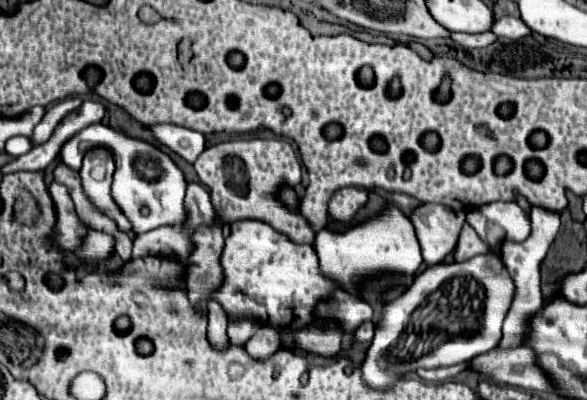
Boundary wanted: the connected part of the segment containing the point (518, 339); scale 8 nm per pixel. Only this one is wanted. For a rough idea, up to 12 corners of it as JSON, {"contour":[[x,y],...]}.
{"contour":[[532,206],[532,234],[504,240],[500,258],[516,284],[502,348],[522,346],[544,304],[540,264],[560,214]]}

